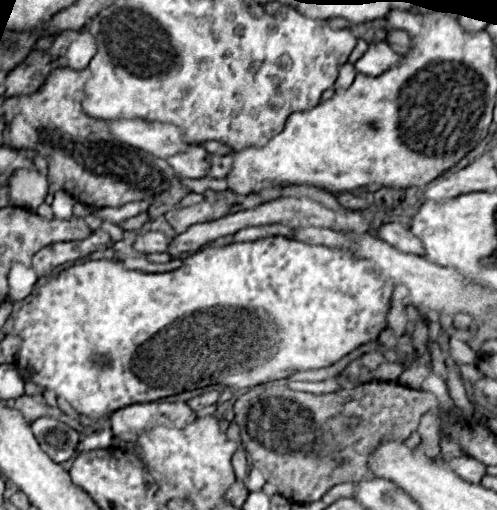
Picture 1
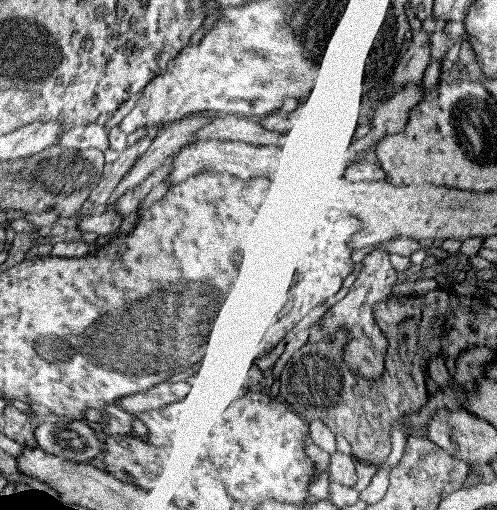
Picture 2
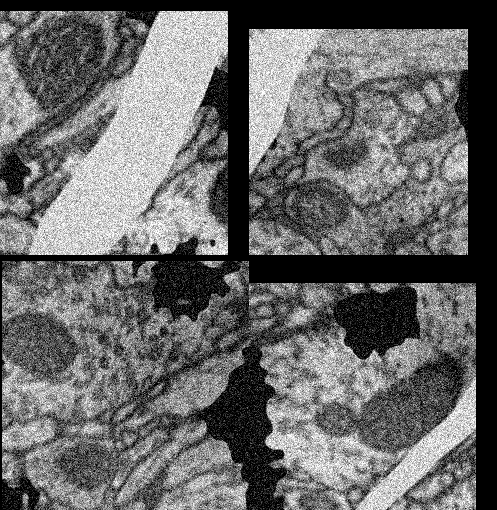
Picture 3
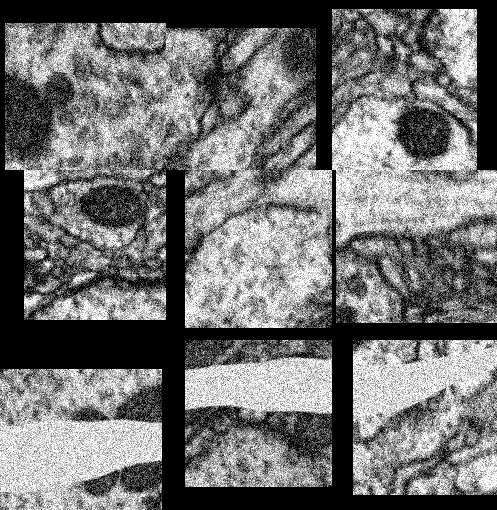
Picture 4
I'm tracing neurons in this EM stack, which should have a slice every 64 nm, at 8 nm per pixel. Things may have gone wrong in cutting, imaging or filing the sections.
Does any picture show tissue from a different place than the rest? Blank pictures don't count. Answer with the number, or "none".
none

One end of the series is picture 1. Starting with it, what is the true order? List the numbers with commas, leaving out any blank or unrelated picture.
1, 2, 3, 4

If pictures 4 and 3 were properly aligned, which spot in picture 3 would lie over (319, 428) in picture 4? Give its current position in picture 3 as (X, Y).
(320, 206)

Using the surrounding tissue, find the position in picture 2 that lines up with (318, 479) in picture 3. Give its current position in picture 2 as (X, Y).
(55, 411)

